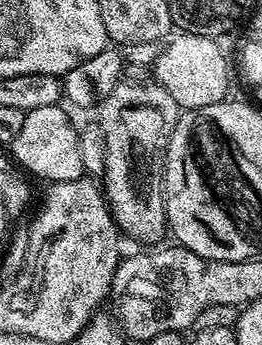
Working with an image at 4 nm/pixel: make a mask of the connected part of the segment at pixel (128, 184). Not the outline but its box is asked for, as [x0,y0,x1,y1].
[99,83,179,243]

